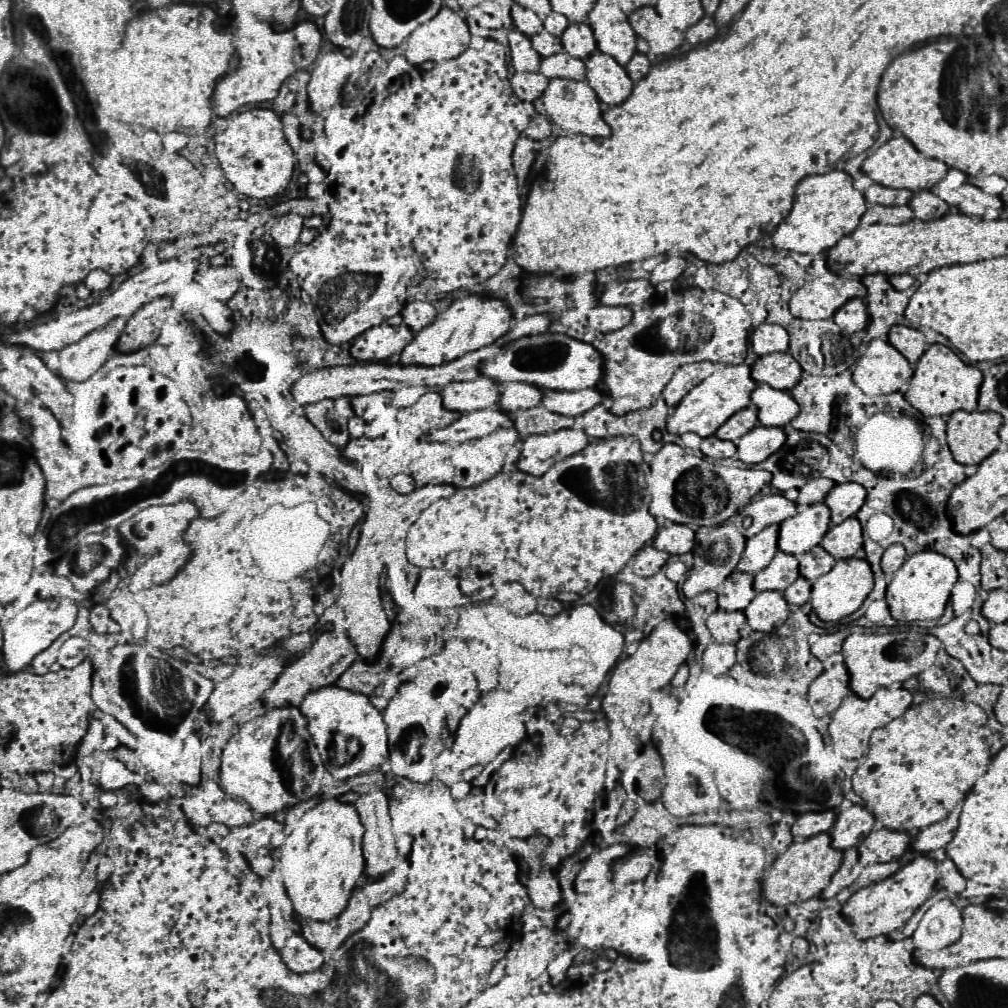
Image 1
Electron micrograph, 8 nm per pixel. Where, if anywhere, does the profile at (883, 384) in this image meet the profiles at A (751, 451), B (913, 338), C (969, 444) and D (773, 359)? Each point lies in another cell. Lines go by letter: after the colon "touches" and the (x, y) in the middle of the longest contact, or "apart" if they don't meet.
A: apart
B: touches (899, 351)
C: apart
D: apart

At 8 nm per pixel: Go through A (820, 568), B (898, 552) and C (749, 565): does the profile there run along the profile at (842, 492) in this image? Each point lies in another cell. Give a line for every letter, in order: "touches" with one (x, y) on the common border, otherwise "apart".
A: apart
B: apart
C: apart

